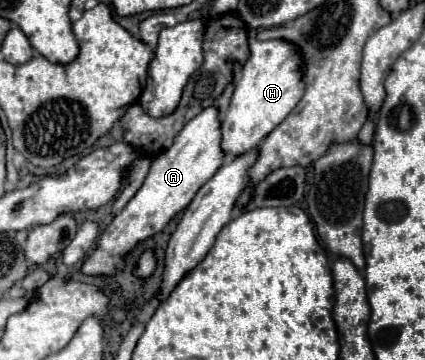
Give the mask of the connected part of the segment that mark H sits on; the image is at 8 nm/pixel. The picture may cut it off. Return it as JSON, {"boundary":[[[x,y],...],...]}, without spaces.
{"boundary":[[[251,33],[249,47],[251,57],[237,75],[235,93],[221,125],[221,145],[223,151],[231,155],[241,155],[249,149],[255,149],[277,127],[277,123],[281,123],[289,111],[293,111],[305,93],[305,81],[301,79],[301,51],[297,51],[295,43],[289,43],[285,39],[257,41]]]}

